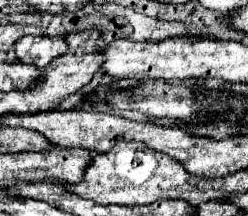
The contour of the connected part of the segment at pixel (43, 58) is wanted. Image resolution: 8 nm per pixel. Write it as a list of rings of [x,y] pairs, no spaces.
[[[26,35],[16,43],[16,57],[20,63],[30,63],[36,67],[46,67],[52,59],[66,55],[68,45],[64,37],[34,37]]]

